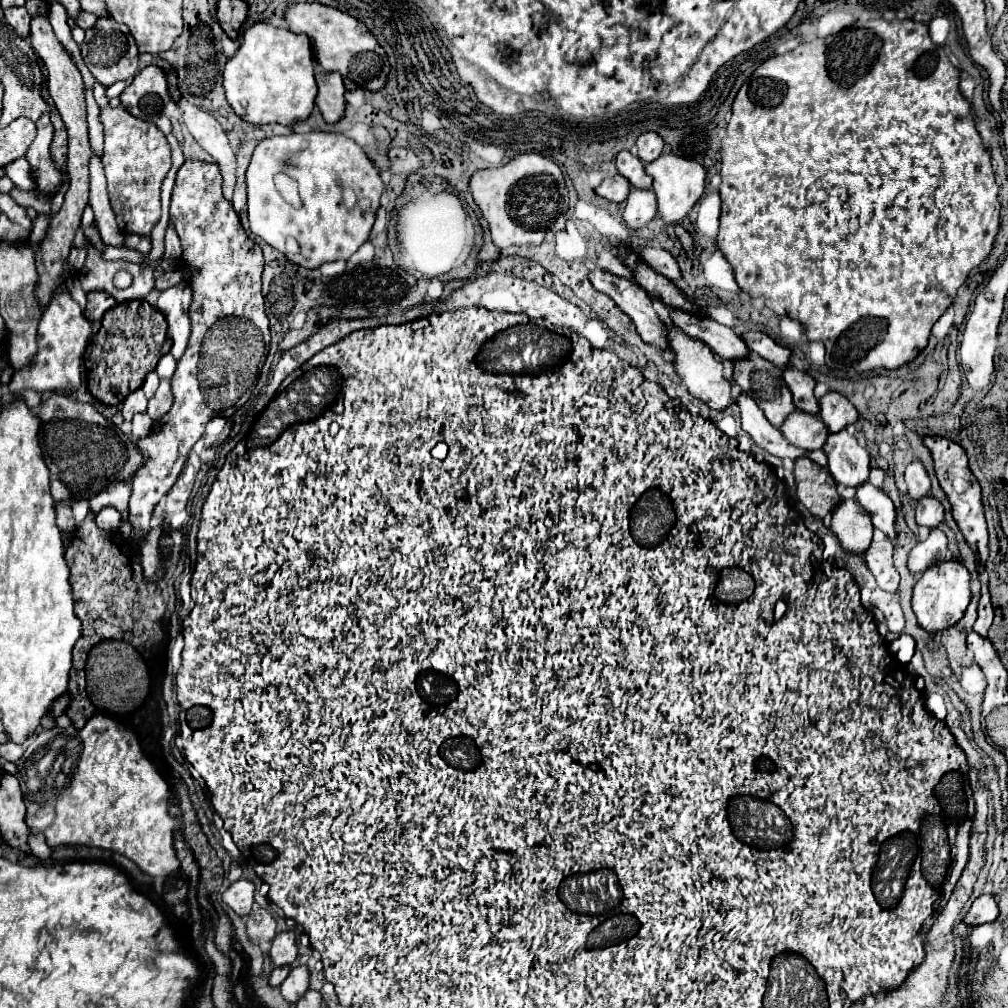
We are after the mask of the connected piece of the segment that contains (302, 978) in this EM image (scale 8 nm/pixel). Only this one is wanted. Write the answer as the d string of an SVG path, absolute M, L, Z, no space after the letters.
M304 965L294 967L290 971L290 975L284 979L284 983L280 985L280 993L288 1003L296 1003L306 991L308 991L308 969Z

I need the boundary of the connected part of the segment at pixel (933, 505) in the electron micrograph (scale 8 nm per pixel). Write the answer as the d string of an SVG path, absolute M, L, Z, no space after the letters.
M924 497L918 501L918 505L916 505L916 523L918 525L934 529L940 525L942 519L944 519L944 509L938 499Z

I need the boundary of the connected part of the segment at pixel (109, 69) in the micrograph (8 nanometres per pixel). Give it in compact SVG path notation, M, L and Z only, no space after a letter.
M100 17L92 29L86 31L86 39L80 45L82 59L96 81L100 81L104 87L110 87L112 83L120 79L132 79L138 71L138 47L134 37L130 35L126 25L116 23L110 17Z

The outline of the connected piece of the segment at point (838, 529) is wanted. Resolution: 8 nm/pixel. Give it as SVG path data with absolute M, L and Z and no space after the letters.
M854 499L842 501L832 515L832 531L838 537L842 549L852 555L864 555L872 541L872 523L868 511Z

